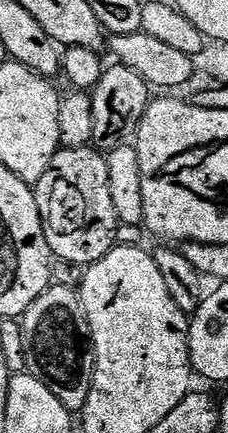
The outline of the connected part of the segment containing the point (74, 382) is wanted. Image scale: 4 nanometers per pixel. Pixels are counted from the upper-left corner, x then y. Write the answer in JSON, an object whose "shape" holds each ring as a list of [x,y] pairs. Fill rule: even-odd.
{"shape":[[[51,284],[50,288],[28,307],[28,311],[20,318],[22,334],[24,335],[24,355],[26,356],[26,372],[31,373],[64,407],[71,415],[81,414],[88,403],[88,395],[92,391],[92,379],[94,378],[94,346],[90,344],[90,328],[88,319],[84,315],[84,307],[78,289]]]}

